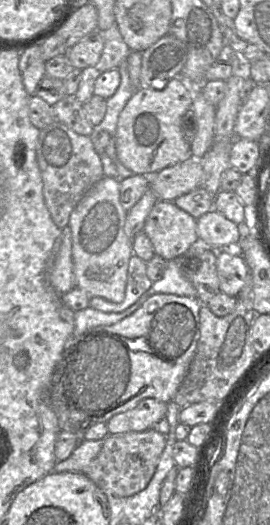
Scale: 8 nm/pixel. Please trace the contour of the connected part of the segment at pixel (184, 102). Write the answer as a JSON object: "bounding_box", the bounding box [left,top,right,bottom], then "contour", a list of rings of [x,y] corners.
{"bounding_box":[115,77,194,176],"contour":[[[181,77],[169,79],[161,90],[136,89],[118,117],[115,146],[119,161],[136,175],[151,176],[194,158],[191,153],[193,99],[194,90]]]}

